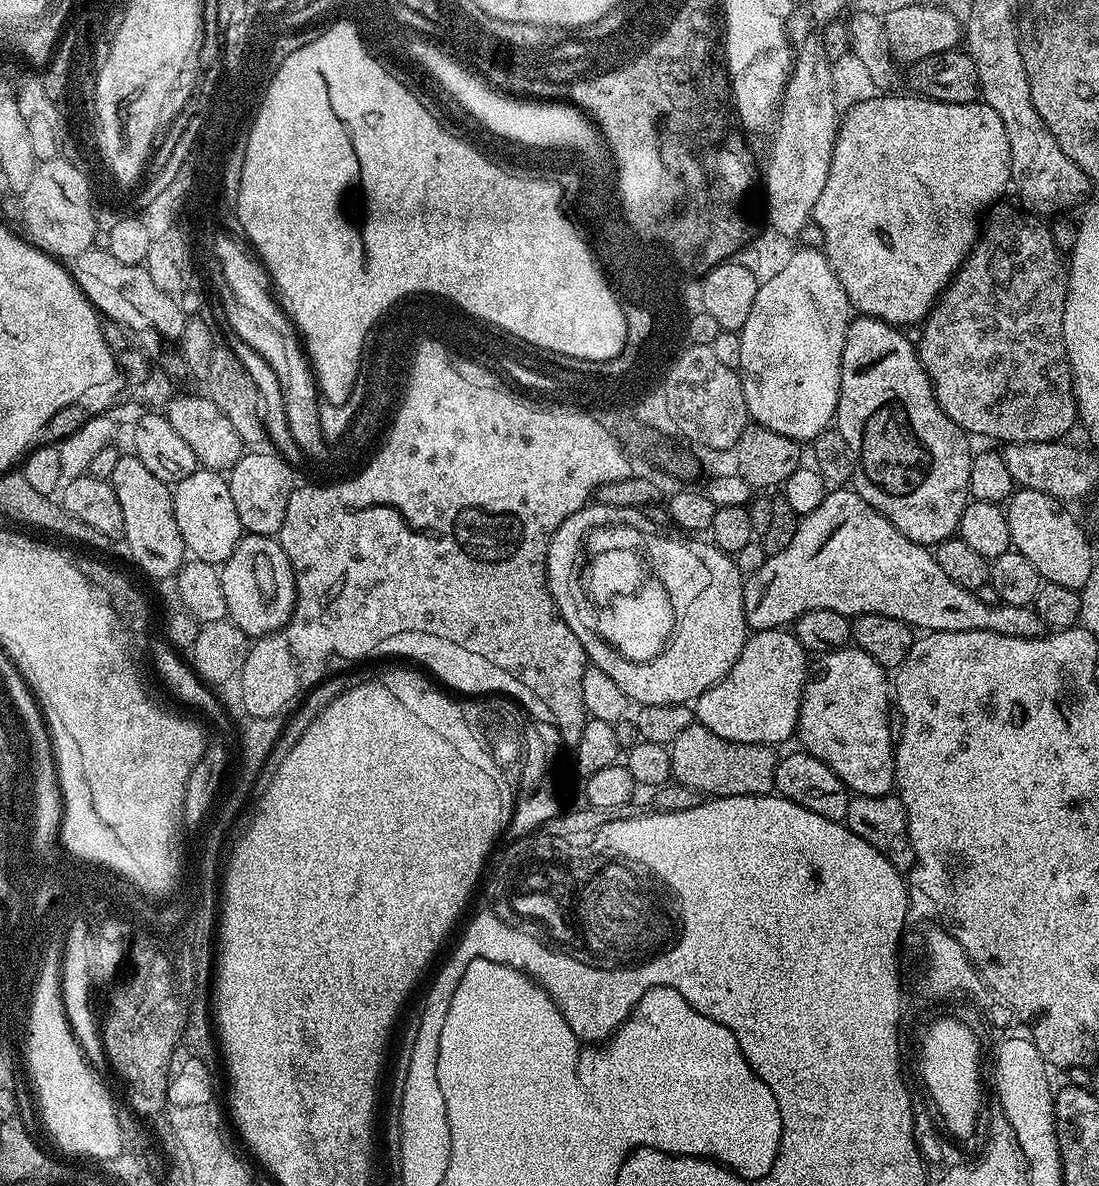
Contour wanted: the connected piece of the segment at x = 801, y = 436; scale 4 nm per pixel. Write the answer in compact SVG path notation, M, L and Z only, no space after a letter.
M804 248L801 252L792 252L788 260L782 266L782 270L773 272L770 279L761 283L758 294L754 298L754 306L750 306L749 317L746 318L744 327L740 329L740 341L742 342L742 358L738 373L740 375L741 385L744 388L746 406L748 407L749 417L755 423L766 426L774 430L774 434L782 434L791 440L801 442L811 442L814 437L826 427L829 427L836 419L836 407L840 397L840 367L842 366L842 350L844 349L844 339L846 330L850 323L850 305L848 295L844 287L840 285L840 279L836 277L836 272L832 268L831 262L823 251L815 252L812 248Z

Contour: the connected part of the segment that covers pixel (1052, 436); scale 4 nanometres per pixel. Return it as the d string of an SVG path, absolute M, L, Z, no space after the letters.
M997 202L992 205L979 229L972 251L969 252L955 276L949 281L947 288L940 294L939 300L932 306L923 321L920 332L920 344L918 340L918 355L920 365L930 378L936 400L940 403L940 409L951 418L958 427L973 437L985 436L988 440L1000 440L1004 444L1020 443L1046 443L1048 441L1063 441L1072 427L1077 427L1078 413L1076 411L1076 394L1072 390L1072 367L1066 354L1064 345L1064 331L1062 330L1062 318L1066 310L1066 298L1068 297L1068 270L1066 256L1060 253L1052 232L1043 224L1045 222L1039 215L1021 210L1019 207Z

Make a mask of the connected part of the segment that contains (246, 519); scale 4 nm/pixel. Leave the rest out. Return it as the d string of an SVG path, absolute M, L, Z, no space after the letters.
M248 450L227 473L230 498L234 498L234 510L238 510L238 522L245 533L254 536L275 537L282 530L286 518L286 506L290 503L292 489L298 480L292 477L293 465L280 457L275 450Z

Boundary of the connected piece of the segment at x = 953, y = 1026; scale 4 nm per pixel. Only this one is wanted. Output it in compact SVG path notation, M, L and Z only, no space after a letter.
M953 1017L939 1019L928 1029L924 1038L926 1046L926 1065L923 1066L924 1084L929 1099L932 1100L941 1113L943 1129L958 1132L960 1135L968 1135L971 1132L976 1108L978 1108L978 1086L974 1082L976 1078L976 1051L981 1041L970 1029L965 1021L955 1020Z

